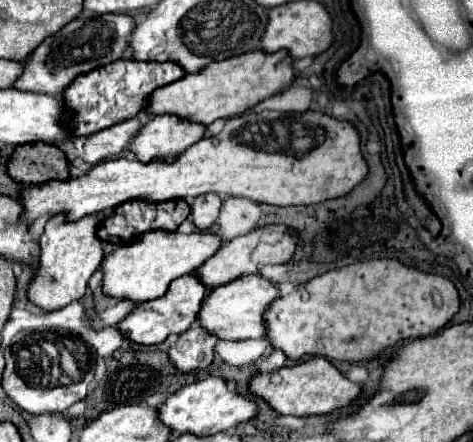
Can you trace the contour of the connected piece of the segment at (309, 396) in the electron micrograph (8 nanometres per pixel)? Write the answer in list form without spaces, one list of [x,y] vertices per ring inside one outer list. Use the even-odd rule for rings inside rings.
[[[310,357],[292,367],[280,367],[270,373],[258,373],[250,379],[248,391],[256,397],[262,397],[276,413],[308,417],[308,415],[324,415],[334,409],[342,409],[352,401],[360,399],[360,387],[346,379],[330,361],[324,357]]]

